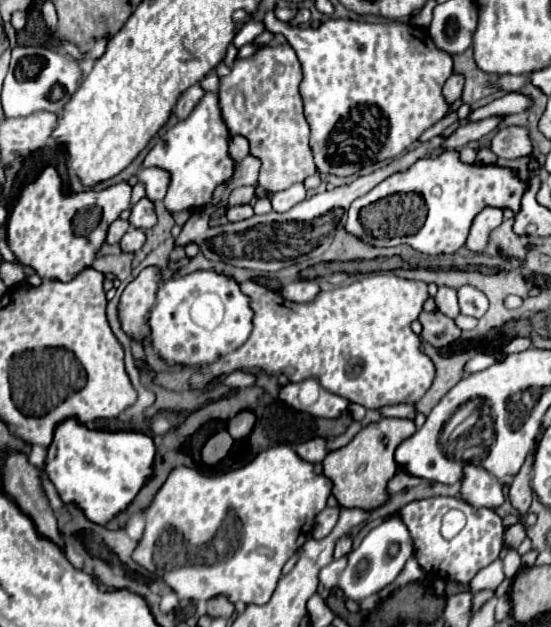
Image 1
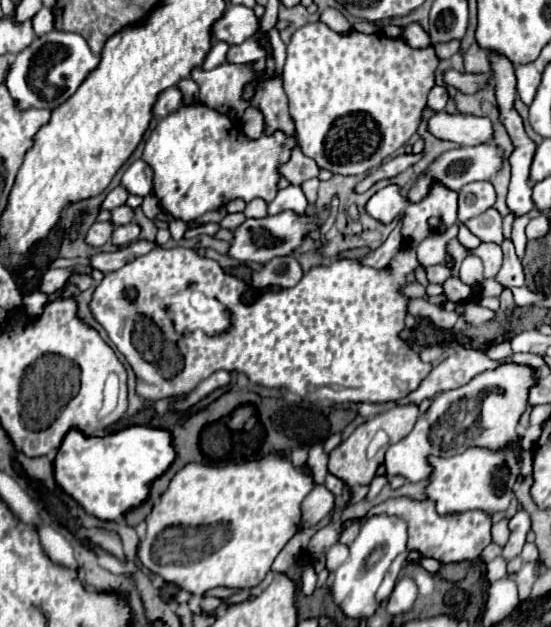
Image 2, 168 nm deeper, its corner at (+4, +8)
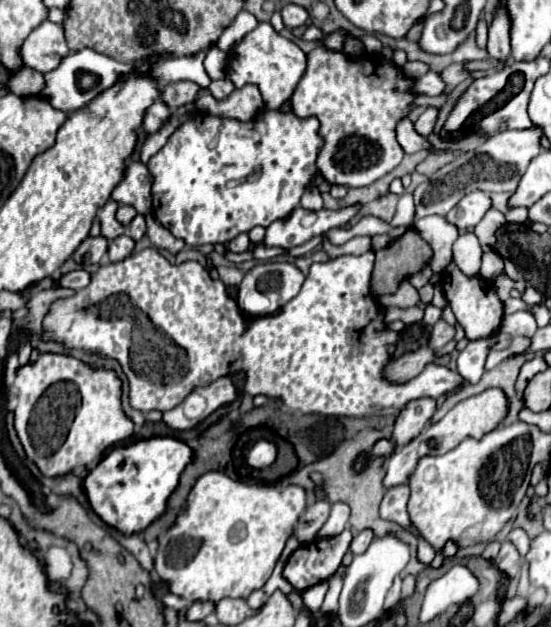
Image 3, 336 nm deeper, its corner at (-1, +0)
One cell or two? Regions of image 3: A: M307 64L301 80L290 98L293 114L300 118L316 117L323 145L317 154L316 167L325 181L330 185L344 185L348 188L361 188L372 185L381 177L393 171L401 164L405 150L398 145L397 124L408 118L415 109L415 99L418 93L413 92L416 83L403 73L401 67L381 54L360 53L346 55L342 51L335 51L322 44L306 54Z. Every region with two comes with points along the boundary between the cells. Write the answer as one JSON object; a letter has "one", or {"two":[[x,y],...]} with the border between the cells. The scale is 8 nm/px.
{"A":"one"}

